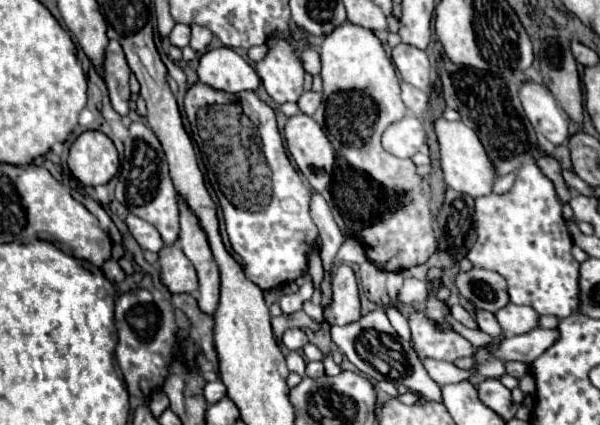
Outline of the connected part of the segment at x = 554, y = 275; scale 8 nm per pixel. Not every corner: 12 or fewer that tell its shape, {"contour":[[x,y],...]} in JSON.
{"contour":[[535,162],[475,200],[473,268],[541,316],[577,310],[573,240]]}

